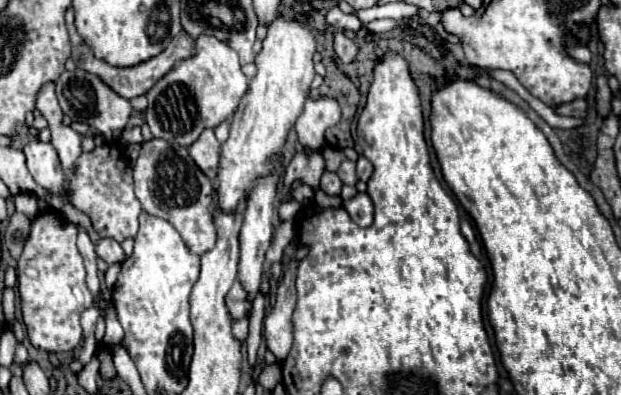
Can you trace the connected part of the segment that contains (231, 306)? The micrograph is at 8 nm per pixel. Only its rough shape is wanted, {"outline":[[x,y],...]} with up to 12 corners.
{"outline":[[239,281],[225,295],[229,315],[245,317],[249,311],[247,293]]}

